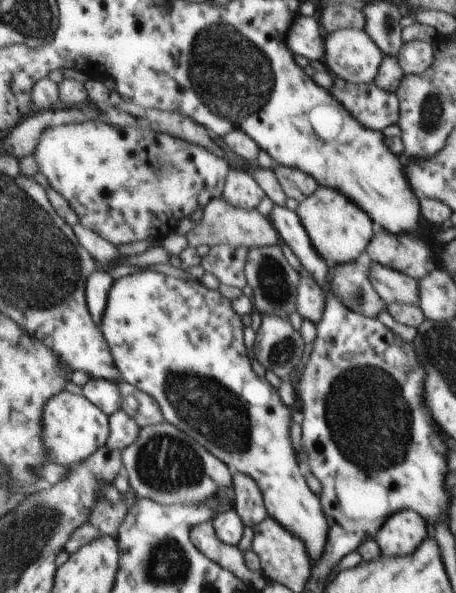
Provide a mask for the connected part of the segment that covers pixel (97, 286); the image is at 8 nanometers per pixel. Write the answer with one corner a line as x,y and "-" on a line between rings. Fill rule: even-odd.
99,268
93,272
86,285
86,302
89,312
97,324
103,322
103,314
107,310
110,291
113,286
114,280
111,272

